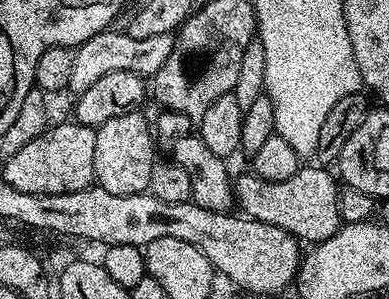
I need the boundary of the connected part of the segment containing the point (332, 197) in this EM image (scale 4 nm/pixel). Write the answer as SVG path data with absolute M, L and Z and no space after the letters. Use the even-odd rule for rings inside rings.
M322 166L313 167L299 167L298 172L292 174L292 178L284 178L284 182L268 182L253 174L242 176L239 180L237 177L233 181L237 211L251 220L259 220L268 226L280 226L299 241L310 240L311 245L332 238L332 234L336 234L340 227L338 215L340 184L333 171Z

